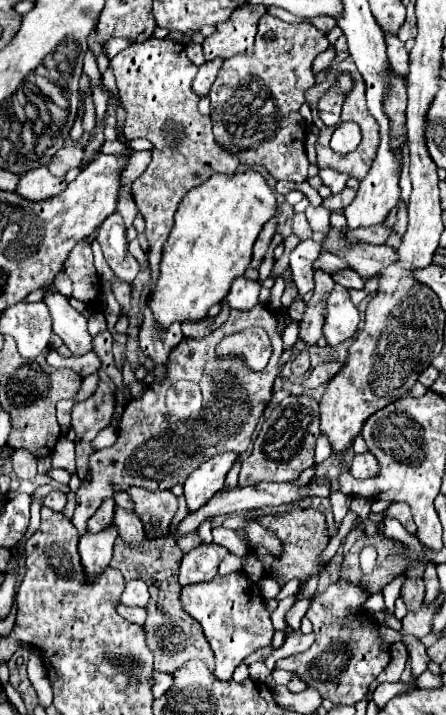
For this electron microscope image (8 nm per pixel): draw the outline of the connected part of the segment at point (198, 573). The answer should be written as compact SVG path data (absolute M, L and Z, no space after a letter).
M200 544L198 548L190 550L182 558L182 566L178 572L178 582L180 586L188 584L198 584L212 580L218 574L218 564L226 556L228 550L224 550L218 544Z

